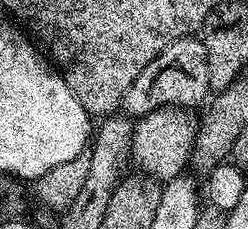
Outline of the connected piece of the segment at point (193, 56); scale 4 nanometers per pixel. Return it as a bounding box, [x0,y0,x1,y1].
[122,35,209,118]

